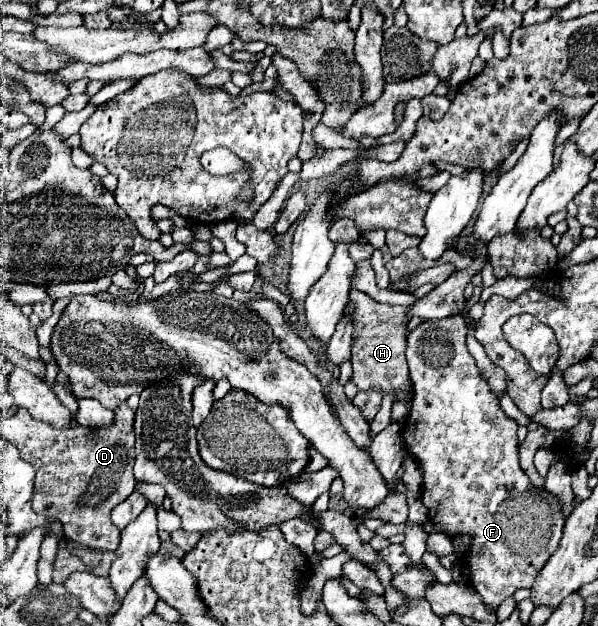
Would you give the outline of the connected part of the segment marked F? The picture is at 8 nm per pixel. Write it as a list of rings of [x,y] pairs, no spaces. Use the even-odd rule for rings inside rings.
[[[449,316],[449,318],[441,318],[441,320],[425,320],[421,322],[407,338],[407,364],[409,364],[409,378],[413,382],[413,400],[411,400],[411,414],[405,422],[403,428],[403,438],[405,438],[405,446],[409,450],[411,456],[415,456],[423,468],[423,504],[429,510],[429,520],[433,524],[437,524],[441,528],[441,532],[449,538],[455,536],[469,536],[469,548],[463,554],[461,562],[465,564],[465,568],[471,574],[473,586],[479,592],[479,596],[485,600],[485,604],[491,610],[497,610],[499,604],[509,598],[517,588],[531,588],[533,580],[537,578],[537,574],[541,572],[543,564],[549,560],[549,556],[557,550],[559,540],[561,540],[561,532],[563,532],[563,524],[565,524],[565,514],[563,514],[563,504],[557,496],[553,496],[547,490],[539,490],[531,484],[531,480],[527,478],[527,474],[521,470],[519,466],[519,458],[517,458],[517,422],[511,420],[497,402],[497,396],[491,392],[491,388],[487,386],[487,382],[481,378],[473,356],[467,350],[465,344],[465,336],[467,336],[467,326],[465,326],[465,318],[463,316]]]

